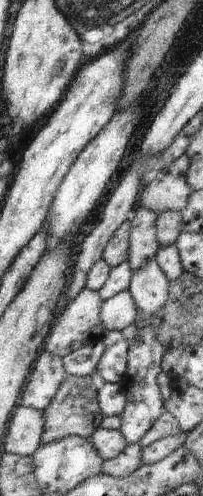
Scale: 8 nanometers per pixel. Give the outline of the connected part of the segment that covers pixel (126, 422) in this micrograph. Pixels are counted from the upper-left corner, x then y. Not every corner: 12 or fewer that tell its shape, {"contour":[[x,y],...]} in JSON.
{"contour":[[147,324],[130,340],[118,431],[139,443],[166,412],[164,349]]}

